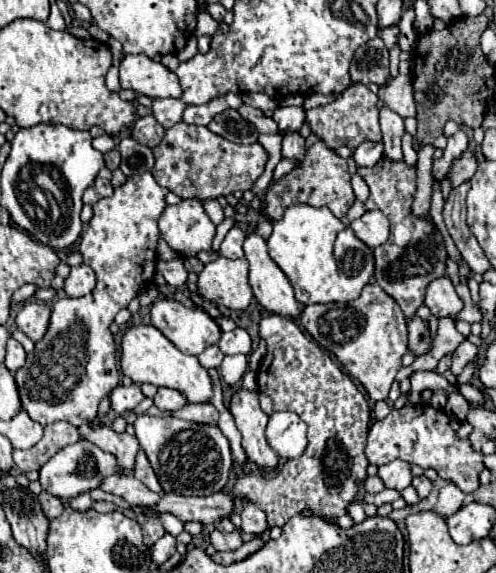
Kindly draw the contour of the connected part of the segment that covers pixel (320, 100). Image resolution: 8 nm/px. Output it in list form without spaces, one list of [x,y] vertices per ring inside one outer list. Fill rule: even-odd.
[[[310,94],[310,96],[306,98],[306,102],[304,102],[304,108],[306,108],[306,110],[308,110],[308,108],[316,108],[316,106],[328,104],[328,102],[336,100],[336,98],[340,98],[340,94],[330,94],[330,96],[324,96],[324,94]]]

